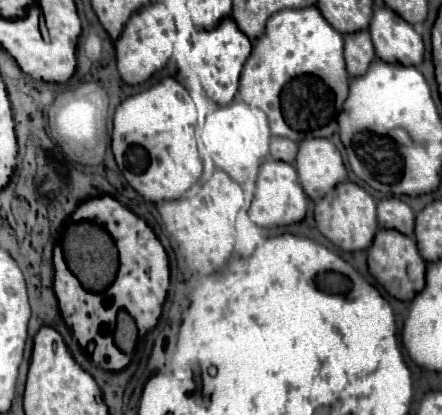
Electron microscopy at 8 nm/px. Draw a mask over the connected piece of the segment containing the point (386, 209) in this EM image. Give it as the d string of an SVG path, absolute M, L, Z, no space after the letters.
M385 198L377 204L377 220L381 228L399 230L405 236L413 236L415 230L415 214L413 210L399 198Z

